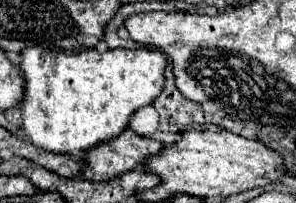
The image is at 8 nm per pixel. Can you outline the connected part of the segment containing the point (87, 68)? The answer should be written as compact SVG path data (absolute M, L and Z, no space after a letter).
M24 48L20 52L20 74L24 78L24 96L16 106L22 118L22 134L38 148L50 152L84 152L98 142L106 142L118 136L128 118L140 108L150 104L160 92L164 84L164 68L166 56L156 48L136 48L136 50L106 50L96 52L94 48L86 48L80 52L52 52L46 48Z

